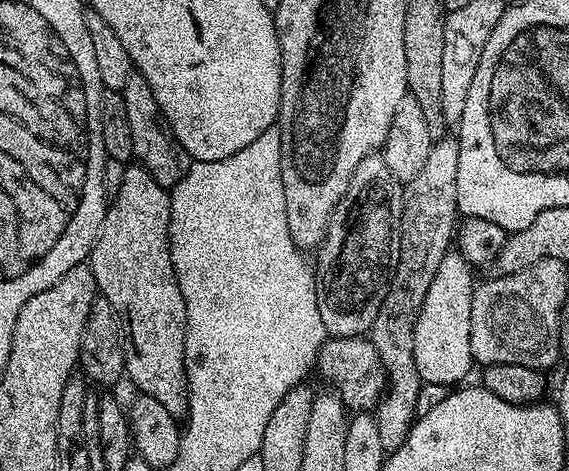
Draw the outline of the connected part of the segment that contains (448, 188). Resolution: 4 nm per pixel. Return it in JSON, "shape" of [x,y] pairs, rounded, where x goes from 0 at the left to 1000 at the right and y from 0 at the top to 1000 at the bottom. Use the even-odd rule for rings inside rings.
{"shape":[[[784,289],[761,304],[742,361],[728,380],[708,393],[710,435],[703,465],[703,537],[696,558],[696,577],[689,584],[689,603],[682,609],[678,633],[664,658],[664,675],[657,675],[650,720],[664,743],[664,760],[675,779],[678,822],[666,858],[657,868],[664,930],[671,930],[677,962],[699,955],[707,938],[721,921],[724,902],[731,898],[731,864],[735,862],[735,828],[740,803],[735,777],[728,769],[728,692],[735,684],[735,667],[742,658],[742,641],[749,641],[749,616],[756,616],[756,599],[763,599],[763,582],[770,582],[770,556],[791,533],[798,495],[805,484],[805,452],[801,446],[801,397],[805,395],[805,310],[807,295]]]}

